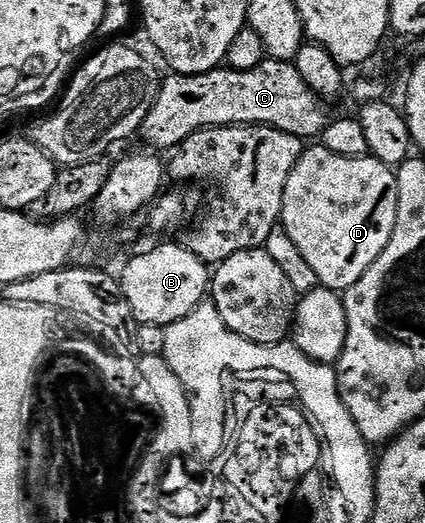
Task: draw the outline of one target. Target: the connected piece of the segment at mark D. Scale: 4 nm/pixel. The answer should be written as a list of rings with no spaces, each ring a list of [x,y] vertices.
[[[319,146],[305,147],[298,158],[290,178],[286,178],[286,194],[282,194],[280,224],[290,234],[294,246],[302,253],[302,258],[310,262],[319,287],[328,288],[341,294],[348,291],[366,270],[386,250],[390,234],[398,218],[398,182],[395,171],[369,154],[362,158],[342,158],[342,154],[330,154],[330,150]]]

